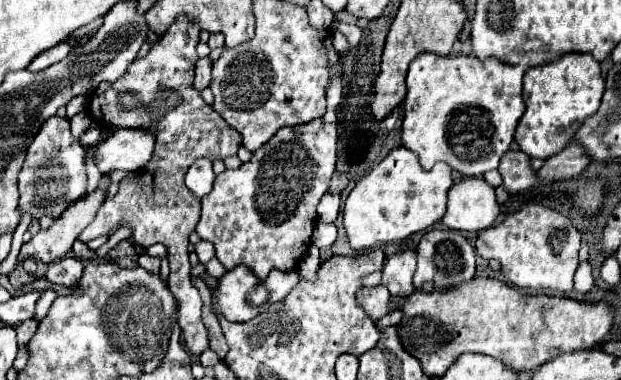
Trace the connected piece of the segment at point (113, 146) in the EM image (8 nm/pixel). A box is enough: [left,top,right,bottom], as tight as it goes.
[88,129,154,173]

